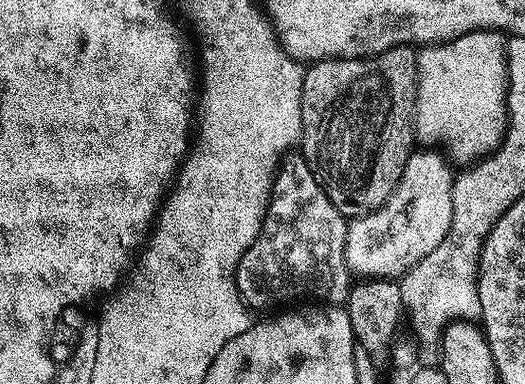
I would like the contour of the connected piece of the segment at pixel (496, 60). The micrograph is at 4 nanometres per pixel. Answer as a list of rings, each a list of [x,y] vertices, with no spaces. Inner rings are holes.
[[[474,30],[418,51],[413,125],[420,147],[438,148],[452,163],[474,164],[502,146],[507,135],[507,42],[500,31]]]

